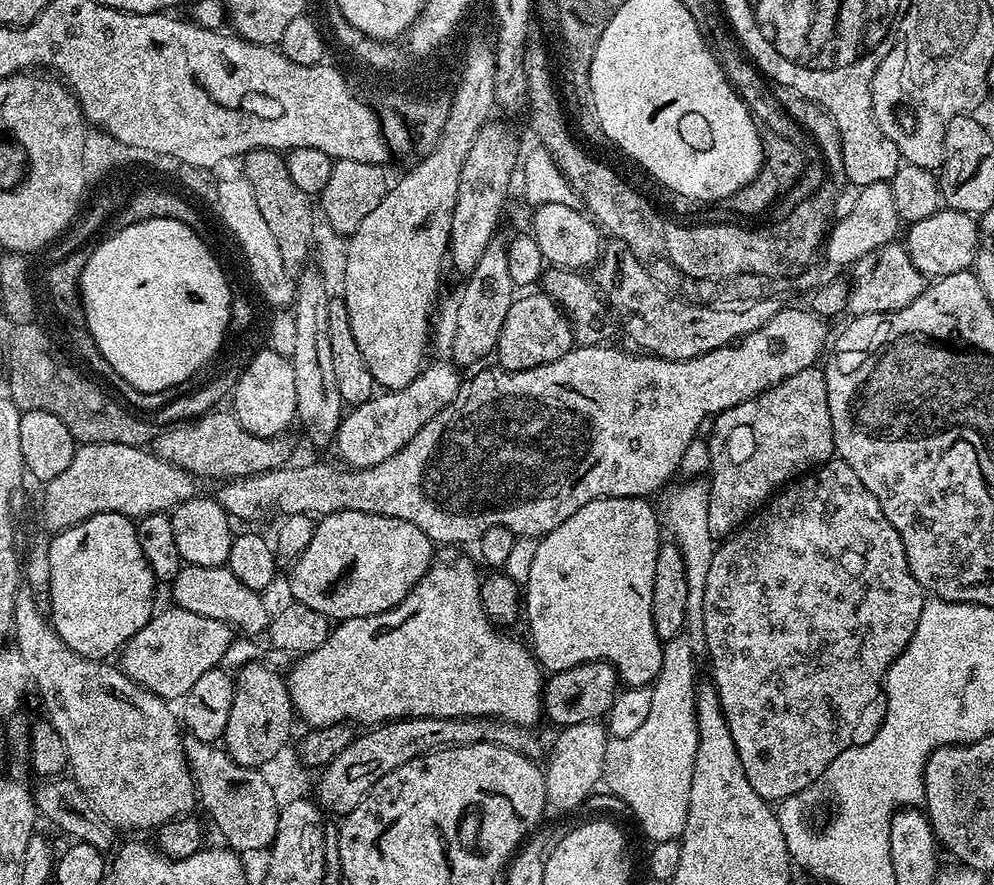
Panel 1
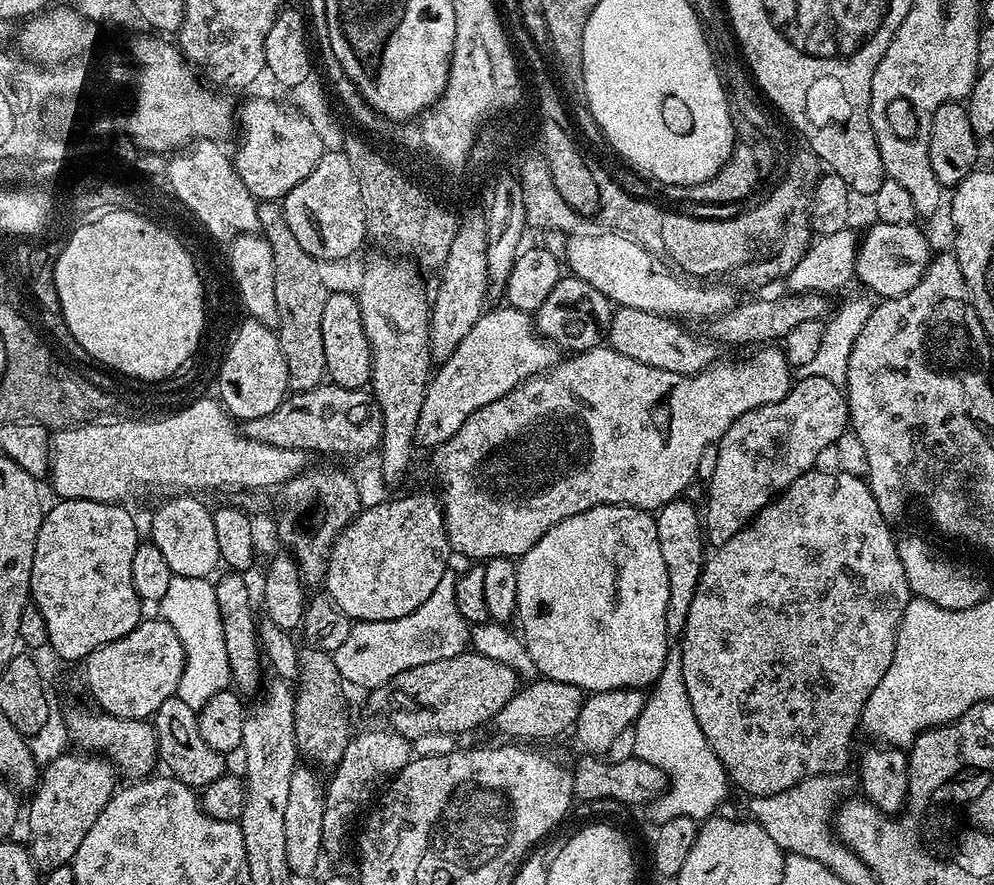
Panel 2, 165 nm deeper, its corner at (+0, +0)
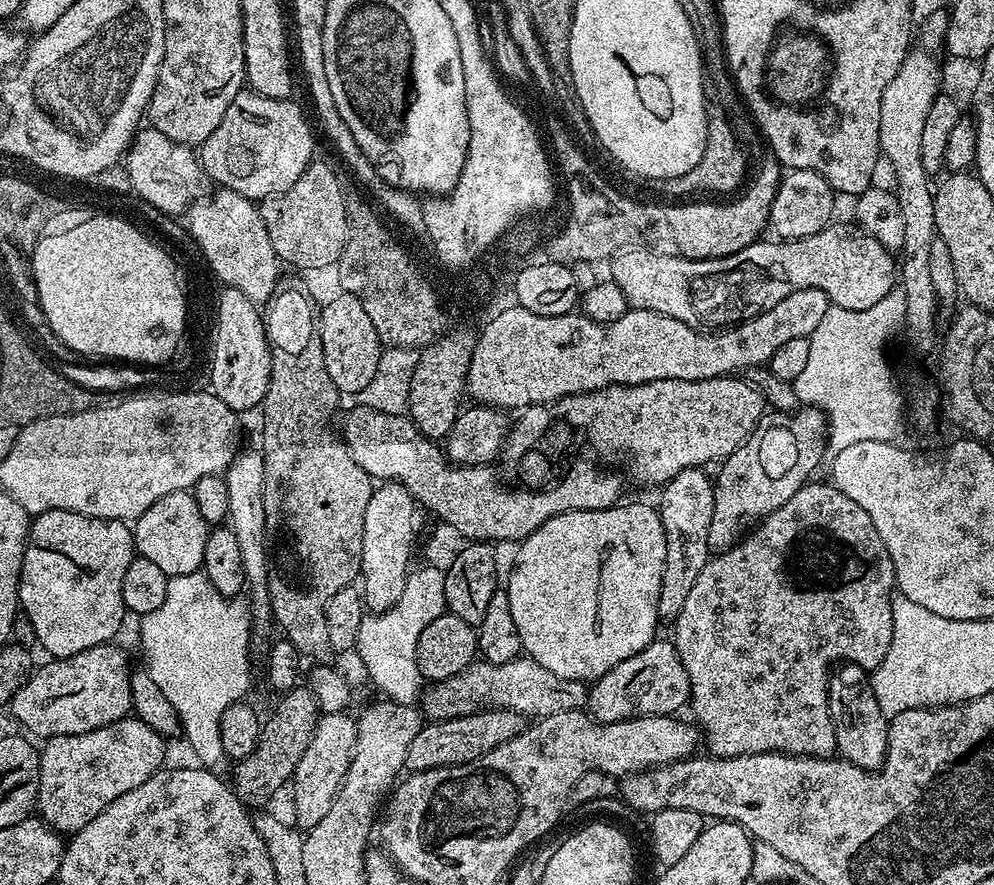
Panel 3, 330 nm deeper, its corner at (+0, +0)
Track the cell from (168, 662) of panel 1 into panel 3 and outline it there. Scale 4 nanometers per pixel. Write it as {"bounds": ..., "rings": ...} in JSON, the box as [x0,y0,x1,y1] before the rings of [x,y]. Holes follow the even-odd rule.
{"bounds":[10,642,133,737],"rings":[[[116,642],[99,644],[73,656],[49,659],[47,661],[49,664],[44,664],[41,668],[39,665],[28,677],[28,681],[18,690],[18,694],[14,694],[10,705],[12,716],[25,728],[23,731],[33,737],[73,736],[74,734],[86,734],[90,730],[110,726],[110,722],[125,719],[132,712],[130,678],[133,669],[128,668],[128,656],[118,645],[119,643]]]}

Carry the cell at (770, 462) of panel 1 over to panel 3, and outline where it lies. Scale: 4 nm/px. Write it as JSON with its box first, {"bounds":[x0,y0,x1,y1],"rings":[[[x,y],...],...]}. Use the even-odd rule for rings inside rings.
{"bounds":[708,406,828,554],"rings":[[[800,406],[794,412],[769,411],[756,423],[756,429],[749,434],[746,442],[734,450],[715,469],[714,514],[710,518],[710,534],[708,535],[708,551],[712,554],[729,552],[735,544],[740,543],[761,520],[766,519],[778,506],[790,502],[802,485],[809,483],[812,471],[826,456],[828,446],[828,418],[815,407]]]}

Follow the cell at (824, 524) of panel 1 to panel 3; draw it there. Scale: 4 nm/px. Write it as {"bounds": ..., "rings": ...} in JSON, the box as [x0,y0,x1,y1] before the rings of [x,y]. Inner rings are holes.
{"bounds":[674,482,896,760],"rings":[[[830,482],[802,485],[794,498],[790,498],[790,502],[778,506],[774,514],[761,520],[729,552],[713,555],[702,574],[698,574],[698,582],[694,582],[686,603],[682,605],[682,614],[678,614],[674,625],[678,658],[682,658],[682,666],[686,666],[686,674],[690,678],[690,709],[696,715],[694,720],[702,733],[703,743],[708,743],[707,751],[724,760],[767,752],[785,752],[788,756],[831,757],[836,752],[836,726],[828,714],[828,677],[834,666],[841,662],[871,670],[880,665],[882,658],[886,658],[886,650],[890,650],[890,642],[894,638],[892,598],[895,588],[896,575],[892,559],[882,538],[878,538],[878,530],[874,530],[874,522],[870,522],[870,514],[866,514],[858,502],[846,498],[846,494],[842,494],[842,490]]]}

